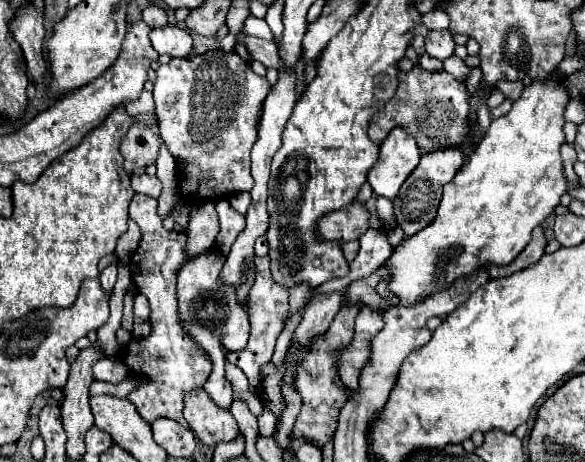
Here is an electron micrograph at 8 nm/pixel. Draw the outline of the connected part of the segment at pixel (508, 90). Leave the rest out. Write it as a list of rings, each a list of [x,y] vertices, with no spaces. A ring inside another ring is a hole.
[[[500,82],[498,90],[508,98],[508,100],[518,100],[520,98],[520,92],[524,90],[524,84],[522,82]]]

